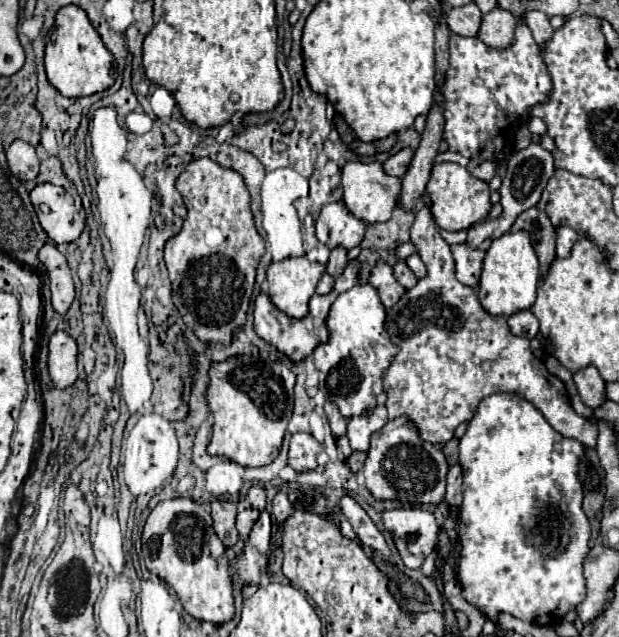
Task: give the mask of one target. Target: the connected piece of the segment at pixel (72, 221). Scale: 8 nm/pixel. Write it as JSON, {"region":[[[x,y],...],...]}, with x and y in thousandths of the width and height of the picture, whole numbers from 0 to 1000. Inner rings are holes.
{"region":[[[61,289],[48,301],[48,314],[68,358],[90,383],[110,383],[132,367],[136,345],[120,327],[116,308],[100,292]]]}

